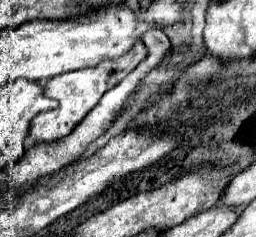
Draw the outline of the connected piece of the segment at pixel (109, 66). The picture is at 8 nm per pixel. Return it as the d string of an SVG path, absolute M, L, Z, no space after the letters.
M136 41L136 45L120 59L104 61L96 67L88 67L88 69L80 69L80 71L72 71L72 73L64 73L60 77L48 79L44 85L44 95L50 99L56 99L58 107L52 111L42 111L42 113L38 113L36 119L32 119L30 133L24 141L25 152L40 141L56 141L60 137L66 137L90 113L90 109L96 107L96 103L102 99L102 95L108 89L116 87L144 57L146 57L146 47L142 41Z

